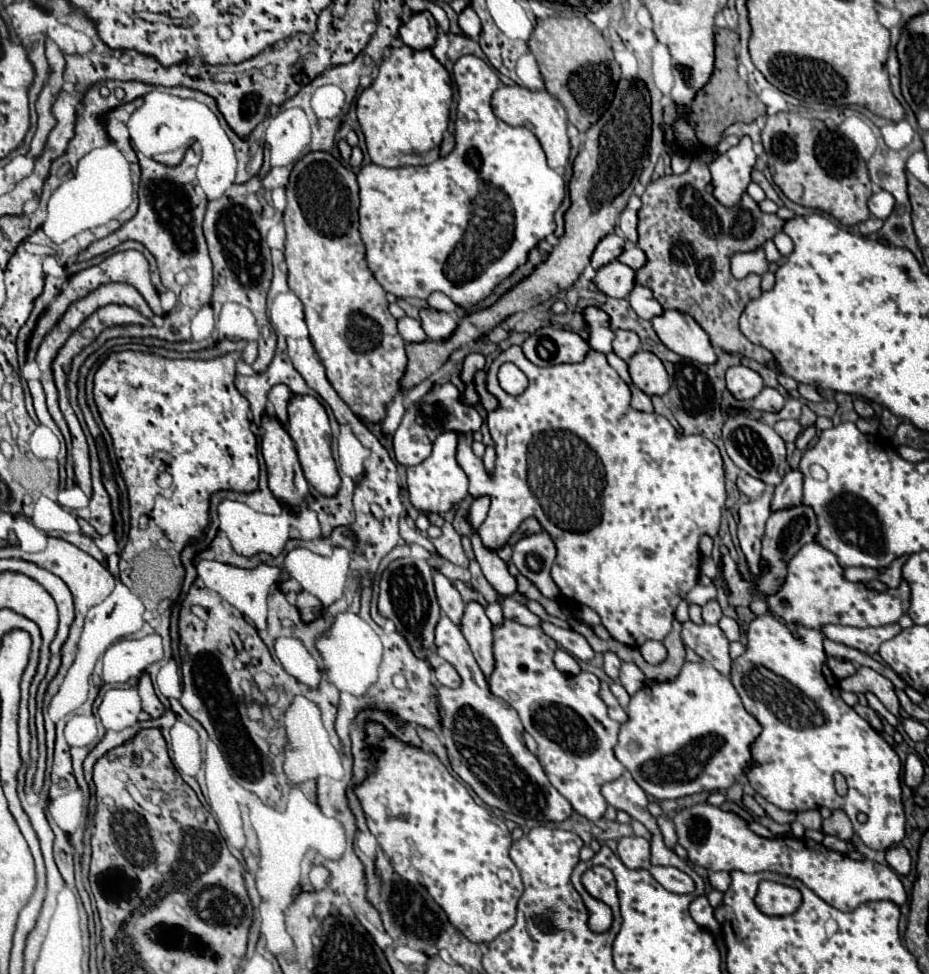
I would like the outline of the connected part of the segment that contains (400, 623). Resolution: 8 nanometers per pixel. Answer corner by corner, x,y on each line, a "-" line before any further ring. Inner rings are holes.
397,559
389,563
379,579
379,601
377,609
383,617
391,619
403,639
413,647
413,653
419,659
429,659
437,653
435,645
435,627
441,617
437,597
433,591
433,567
423,559

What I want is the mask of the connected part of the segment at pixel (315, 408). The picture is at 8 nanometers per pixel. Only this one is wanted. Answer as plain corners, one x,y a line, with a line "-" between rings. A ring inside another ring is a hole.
293,395
289,401
289,421
287,421
287,431
291,439
295,441
295,451
299,455
303,473
307,481
313,485
313,489
321,495
335,495
341,483
341,477
337,473
335,461
331,457
331,427
327,419
325,407
319,403
317,397
313,395

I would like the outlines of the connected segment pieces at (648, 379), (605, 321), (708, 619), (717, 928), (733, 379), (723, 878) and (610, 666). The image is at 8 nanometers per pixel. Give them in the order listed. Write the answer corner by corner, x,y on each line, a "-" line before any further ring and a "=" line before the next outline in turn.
637,351
637,355
629,359
629,373
633,383
647,395
663,395
669,391
667,371
651,351
=
587,307
585,309
585,319
589,323
589,345
595,351
601,353
611,353
611,341
613,341
613,331
609,329
609,317
605,311
597,307
=
709,601
709,603
703,605
703,621
705,621
705,623
715,625
715,623
719,623
721,615
723,615
723,613
721,613
721,607
717,605
717,601
=
705,895
697,897
697,899
691,903
689,911
691,911
691,917
693,917
701,927
709,929
709,931
715,933
715,935
721,934
722,927
717,923
717,919
715,919
715,909
709,905
709,901
707,901
=
735,365
727,369
727,389
737,397
737,399
753,399
755,395
761,393
765,387
761,375
745,365
=
719,871
719,873
711,873
709,875
709,881
715,889
719,891
727,891
729,889
729,883
731,883
731,875
725,873
725,871
=
607,651
607,653
605,653
605,665
603,665
603,669
605,669
605,673
607,673
613,681
617,681
619,667
621,667
621,659
619,659
613,651

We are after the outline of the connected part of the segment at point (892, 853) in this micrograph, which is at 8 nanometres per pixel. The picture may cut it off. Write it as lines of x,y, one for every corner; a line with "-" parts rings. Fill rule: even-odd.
893,847
887,851
887,863
891,869
895,869
899,875
907,875
911,869
911,857
905,847

